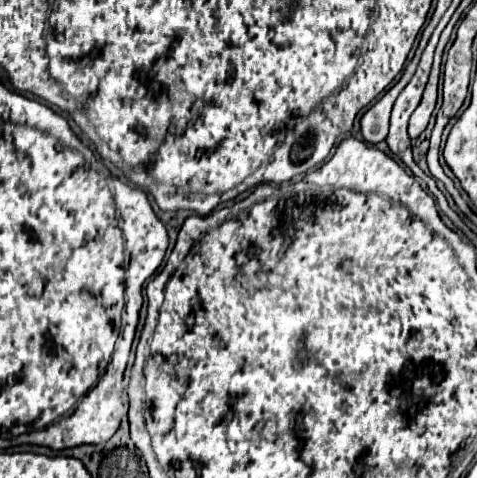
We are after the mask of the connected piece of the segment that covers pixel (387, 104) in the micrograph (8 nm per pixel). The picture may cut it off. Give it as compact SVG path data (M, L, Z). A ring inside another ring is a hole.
M392 88L388 90L374 106L370 106L360 124L362 124L362 136L366 142L370 144L378 144L386 138L388 134L388 120L390 120L390 112L392 112L392 106L394 106L394 100L396 100L396 94L398 88Z

